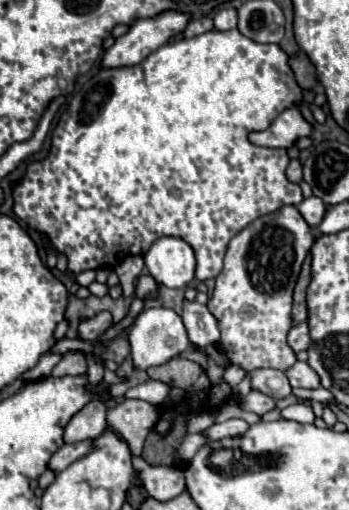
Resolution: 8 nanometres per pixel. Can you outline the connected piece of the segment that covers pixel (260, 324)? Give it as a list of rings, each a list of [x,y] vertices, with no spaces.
[[[295,206],[257,218],[229,242],[225,268],[215,278],[215,290],[207,302],[209,312],[219,320],[221,352],[227,362],[243,366],[249,374],[259,368],[287,370],[297,360],[287,344],[287,332],[293,326],[291,294],[311,244],[311,226]]]

